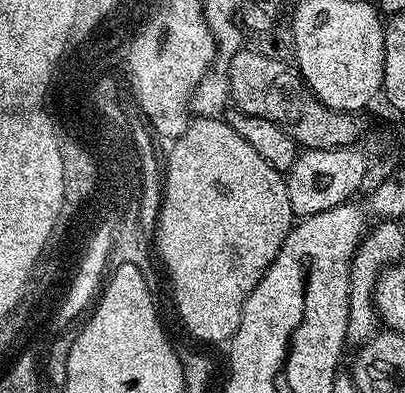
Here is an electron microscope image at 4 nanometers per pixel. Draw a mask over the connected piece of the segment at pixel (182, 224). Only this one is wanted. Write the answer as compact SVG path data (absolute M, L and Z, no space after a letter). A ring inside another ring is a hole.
M196 116L186 131L179 137L174 138L171 154L165 159L165 180L162 182L162 202L159 207L157 220L157 234L159 233L159 253L163 256L163 261L167 264L167 269L171 272L171 285L175 288L175 305L179 308L179 317L183 320L183 325L199 341L223 341L230 342L235 336L235 332L243 323L243 305L247 301L248 295L257 287L257 283L265 275L267 268L277 259L277 251L285 243L285 239L291 234L293 228L293 214L289 203L289 191L287 190L287 178L284 174L277 172L225 119L218 117Z

